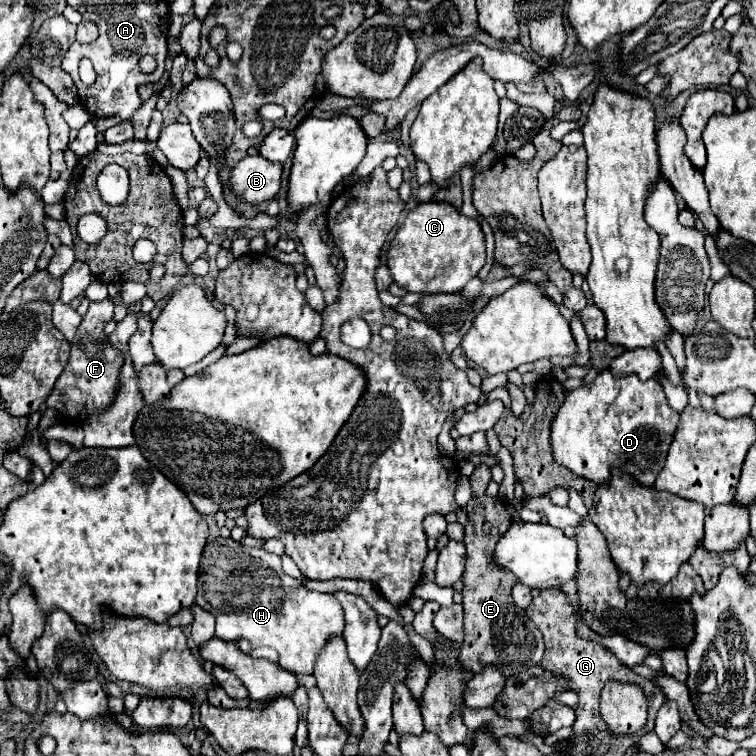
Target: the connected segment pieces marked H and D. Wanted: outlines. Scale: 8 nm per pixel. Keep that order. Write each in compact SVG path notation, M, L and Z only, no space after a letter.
M215 538L205 544L195 604L217 618L217 638L245 638L251 646L275 648L279 666L297 674L313 674L315 660L327 640L341 636L345 628L341 604L331 594L307 590L281 572L277 554L269 554L263 548L245 548L233 538Z
M603 370L591 386L577 388L565 396L551 424L553 456L555 462L595 484L607 484L611 470L617 468L641 486L653 486L665 464L677 424L679 414L671 412L659 380L651 378L641 382L637 376L621 376L615 380L611 372Z

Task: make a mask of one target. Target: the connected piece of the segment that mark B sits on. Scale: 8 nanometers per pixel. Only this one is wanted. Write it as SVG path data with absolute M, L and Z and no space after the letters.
M245 156L233 168L229 188L241 202L259 206L275 198L281 186L281 164L271 164L263 156Z

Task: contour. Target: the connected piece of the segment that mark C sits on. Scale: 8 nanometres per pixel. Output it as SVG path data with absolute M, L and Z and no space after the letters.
M425 202L413 208L397 230L391 246L387 252L391 278L407 292L459 292L485 266L485 238L479 222L463 216L445 202Z

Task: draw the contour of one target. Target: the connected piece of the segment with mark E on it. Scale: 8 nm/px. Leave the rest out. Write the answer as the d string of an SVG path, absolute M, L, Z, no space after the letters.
M477 466L473 476L471 476L471 490L473 490L473 498L469 500L467 514L469 514L469 522L465 526L465 546L467 546L467 566L465 566L465 574L463 574L463 608L465 608L465 640L459 646L459 664L477 674L481 672L485 666L495 666L497 670L501 670L503 676L513 676L515 672L523 672L523 668L531 668L537 666L543 658L543 636L541 632L535 628L535 624L529 620L529 616L525 614L525 610L515 608L515 602L511 600L511 588L517 584L515 576L511 576L511 572L499 572L499 568L491 568L491 552L499 540L499 536L503 536L503 532L509 526L509 516L507 516L507 508L499 498L487 498L485 488L491 480L491 472L489 466Z

